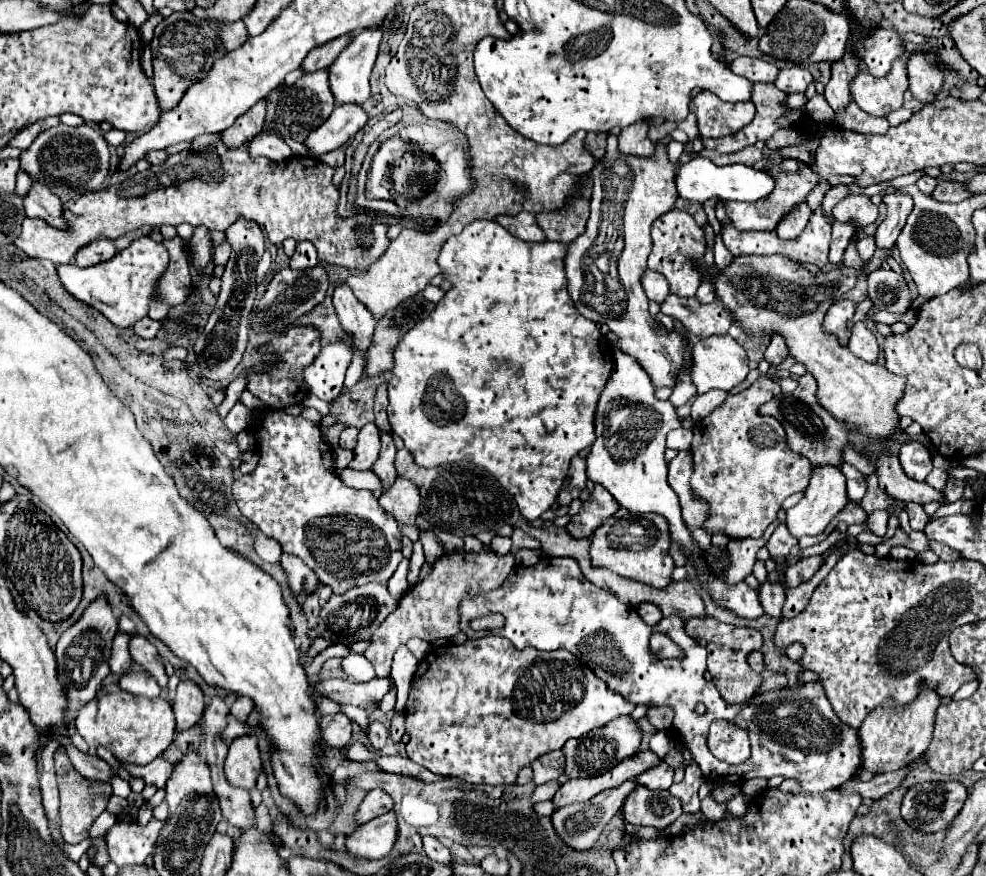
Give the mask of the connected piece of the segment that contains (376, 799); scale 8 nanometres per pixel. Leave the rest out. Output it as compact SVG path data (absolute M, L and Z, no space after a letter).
M373 789L363 799L363 803L361 803L361 807L359 807L357 815L355 815L355 821L357 823L367 823L367 821L391 811L391 809L393 809L393 799L385 791Z

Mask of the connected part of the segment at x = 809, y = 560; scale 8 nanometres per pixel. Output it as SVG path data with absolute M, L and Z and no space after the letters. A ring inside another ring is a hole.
M815 555L815 557L805 557L799 563L787 567L783 589L793 589L793 587L799 587L801 583L809 581L821 565L823 565L821 555Z

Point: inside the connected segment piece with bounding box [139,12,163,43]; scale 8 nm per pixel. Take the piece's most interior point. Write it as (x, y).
(147, 29)

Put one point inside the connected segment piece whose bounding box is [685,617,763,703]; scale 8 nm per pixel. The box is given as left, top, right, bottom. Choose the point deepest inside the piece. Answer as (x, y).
(727, 647)

